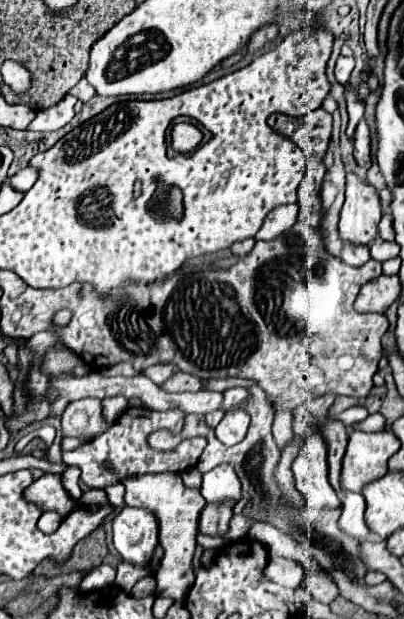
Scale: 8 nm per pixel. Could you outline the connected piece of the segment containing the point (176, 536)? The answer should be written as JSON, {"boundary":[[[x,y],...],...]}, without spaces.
{"boundary":[[[174,472],[132,476],[122,480],[122,484],[125,487],[126,505],[150,510],[158,520],[158,532],[160,532],[158,538],[160,538],[160,546],[164,548],[164,556],[154,574],[157,595],[170,597],[177,602],[184,601],[185,594],[187,595],[190,586],[194,584],[192,554],[196,548],[198,516],[206,500],[202,498],[200,490],[186,488],[182,484],[180,474]]]}

